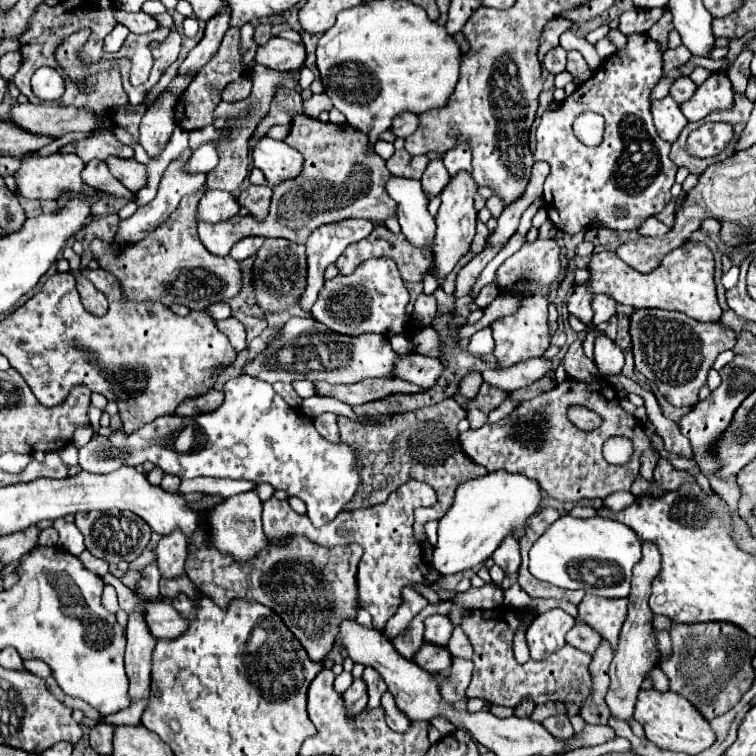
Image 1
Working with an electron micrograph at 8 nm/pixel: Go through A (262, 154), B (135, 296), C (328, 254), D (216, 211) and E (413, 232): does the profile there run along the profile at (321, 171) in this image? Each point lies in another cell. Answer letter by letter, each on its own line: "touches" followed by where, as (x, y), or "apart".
A: touches (302, 162)
B: touches (205, 246)
C: touches (340, 220)
D: touches (219, 221)
E: touches (391, 196)

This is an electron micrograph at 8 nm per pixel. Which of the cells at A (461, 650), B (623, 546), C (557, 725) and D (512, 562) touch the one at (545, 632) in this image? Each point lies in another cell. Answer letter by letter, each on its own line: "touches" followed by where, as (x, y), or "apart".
A: apart
B: apart
C: apart
D: apart

